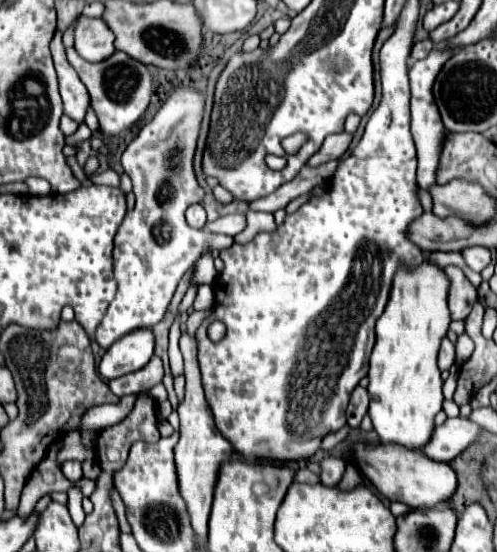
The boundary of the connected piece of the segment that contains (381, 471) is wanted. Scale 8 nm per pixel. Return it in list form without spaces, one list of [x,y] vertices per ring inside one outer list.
[[[355,445],[355,463],[381,495],[391,501],[405,503],[411,509],[435,509],[437,505],[445,505],[459,487],[457,475],[447,463],[433,461],[421,451],[409,451],[399,445]]]

